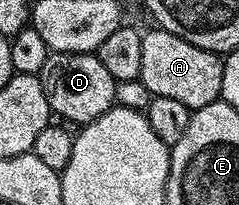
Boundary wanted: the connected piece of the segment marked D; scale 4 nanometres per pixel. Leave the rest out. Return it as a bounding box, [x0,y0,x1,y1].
[37,52,116,127]

